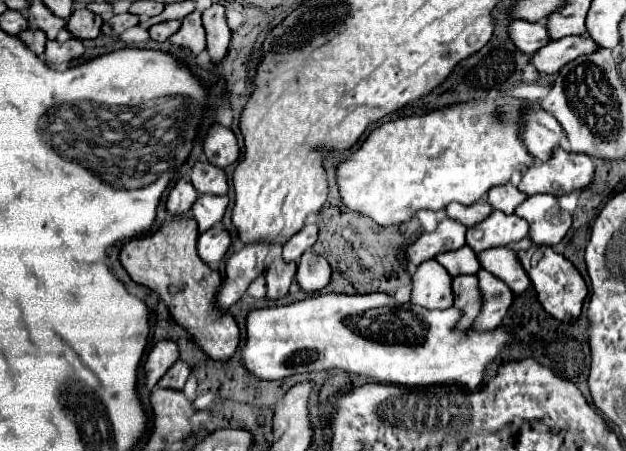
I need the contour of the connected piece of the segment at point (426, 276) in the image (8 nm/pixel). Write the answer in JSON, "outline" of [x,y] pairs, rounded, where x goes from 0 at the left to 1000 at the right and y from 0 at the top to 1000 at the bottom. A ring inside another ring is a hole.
{"outline":[[[693,572],[674,581],[658,608],[658,674],[684,687],[709,687],[725,678],[722,612]]]}

